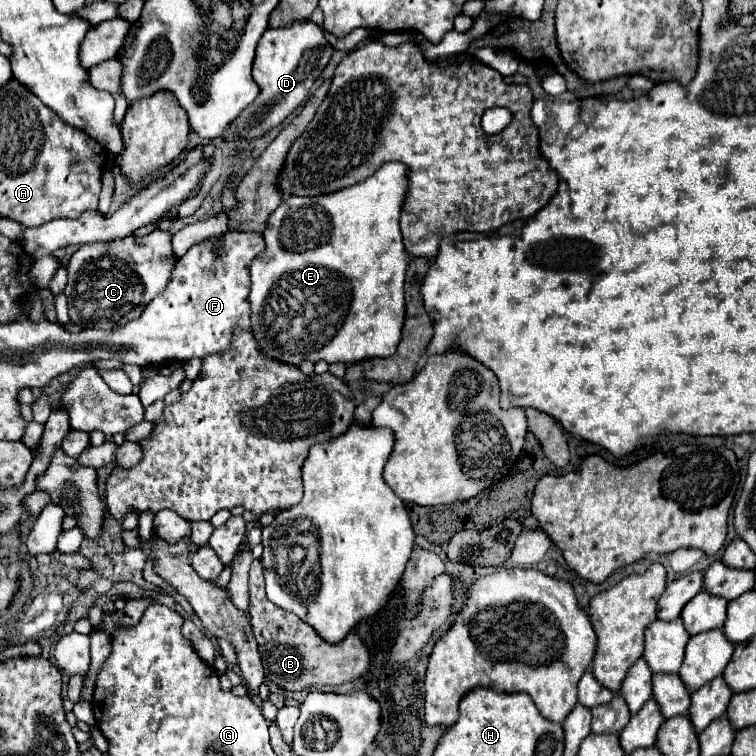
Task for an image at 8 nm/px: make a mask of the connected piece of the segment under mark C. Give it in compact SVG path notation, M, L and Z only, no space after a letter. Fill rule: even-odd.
M153 230L147 236L81 246L67 264L69 282L65 296L69 300L71 322L81 328L109 330L135 320L155 296L165 292L175 264L171 234L161 230Z

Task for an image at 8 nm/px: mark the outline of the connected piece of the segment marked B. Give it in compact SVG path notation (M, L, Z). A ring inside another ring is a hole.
M253 560L251 572L249 572L249 616L253 634L259 642L259 650L263 656L263 668L267 678L277 684L279 688L287 692L297 692L305 688L315 686L339 686L345 682L353 682L361 676L365 676L371 668L371 656L363 640L349 632L345 640L339 644L329 644L327 640L321 640L313 626L305 624L295 614L289 614L277 606L273 606L265 596L265 574L261 560Z

